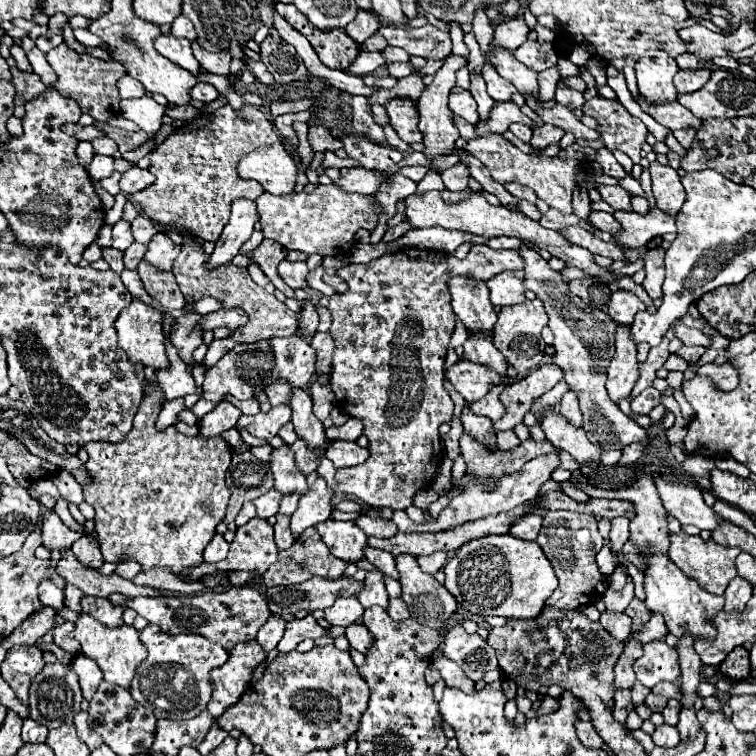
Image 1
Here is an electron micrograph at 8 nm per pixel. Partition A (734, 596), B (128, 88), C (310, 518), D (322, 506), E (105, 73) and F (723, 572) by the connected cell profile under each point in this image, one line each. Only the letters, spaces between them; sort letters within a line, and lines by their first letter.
A
B
C D
E
F

